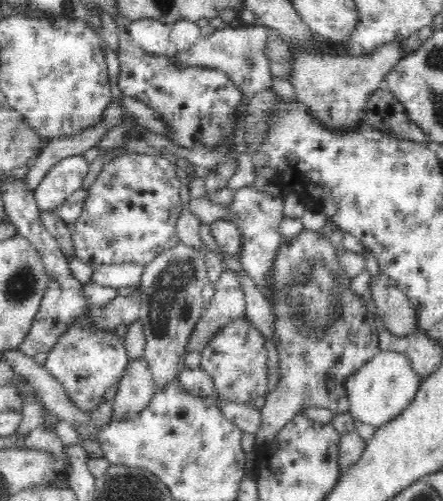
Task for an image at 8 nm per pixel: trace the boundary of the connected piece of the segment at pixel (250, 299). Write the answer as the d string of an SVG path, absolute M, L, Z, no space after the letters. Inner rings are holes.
M237 272L236 276L244 291L246 318L261 330L263 337L273 339L274 342L274 313L270 302L259 292L257 284L247 275L247 272Z

